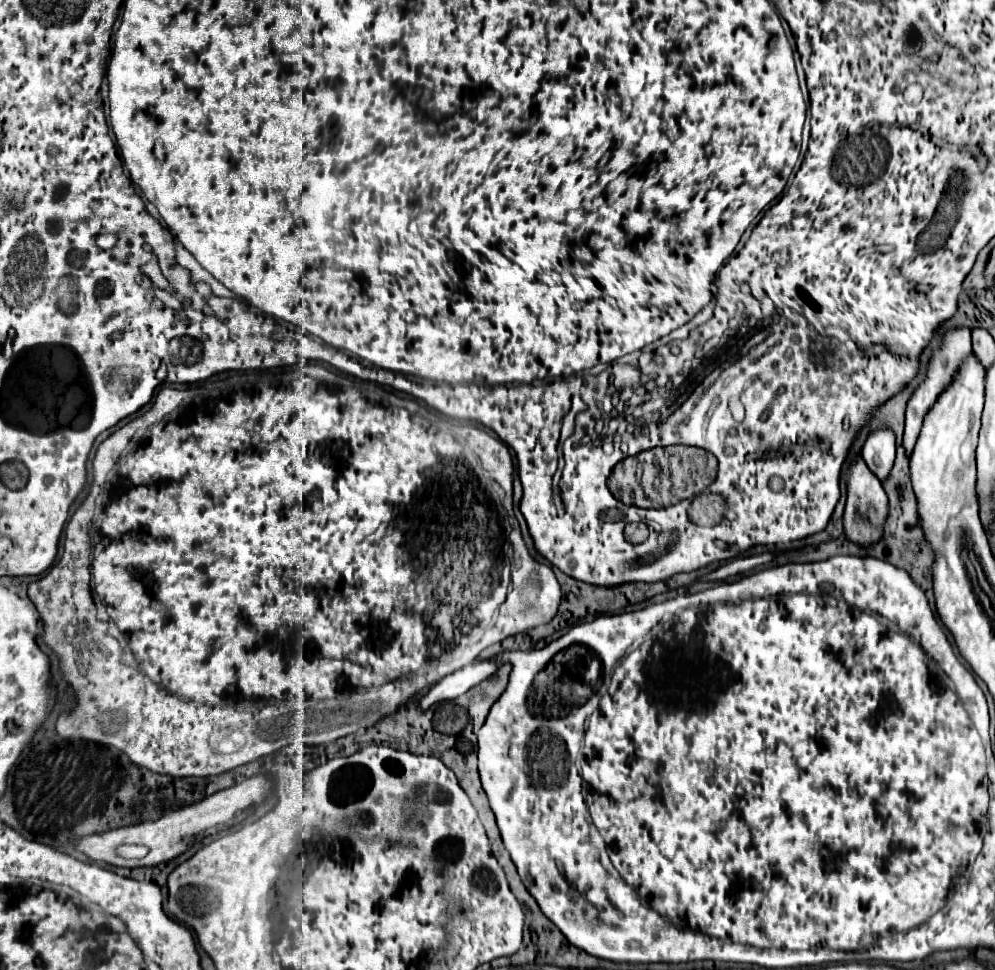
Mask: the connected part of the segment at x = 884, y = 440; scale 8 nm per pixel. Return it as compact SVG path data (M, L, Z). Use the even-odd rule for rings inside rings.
M888 428L874 432L862 448L862 458L866 460L866 466L872 470L872 474L884 482L890 476L896 458L894 432Z

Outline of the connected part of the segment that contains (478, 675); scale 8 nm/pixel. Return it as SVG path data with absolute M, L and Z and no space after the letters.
M492 658L476 660L476 662L472 662L472 664L464 666L464 668L448 674L434 688L430 688L430 692L420 700L420 708L426 710L434 702L458 698L464 692L468 692L470 688L478 686L482 680L490 678L492 674L496 674L496 670L498 670L498 664Z

